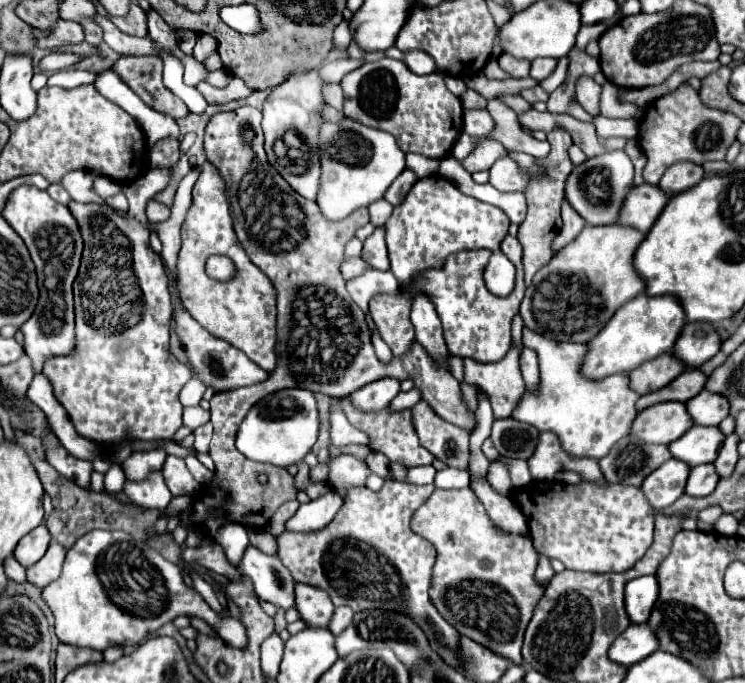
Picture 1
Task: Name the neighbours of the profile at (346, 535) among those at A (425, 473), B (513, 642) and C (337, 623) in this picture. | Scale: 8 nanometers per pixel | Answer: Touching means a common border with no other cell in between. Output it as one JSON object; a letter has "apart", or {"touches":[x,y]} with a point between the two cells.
{"A":{"touches":[418,484]},"B":{"touches":[432,566]},"C":{"touches":[347,606]}}

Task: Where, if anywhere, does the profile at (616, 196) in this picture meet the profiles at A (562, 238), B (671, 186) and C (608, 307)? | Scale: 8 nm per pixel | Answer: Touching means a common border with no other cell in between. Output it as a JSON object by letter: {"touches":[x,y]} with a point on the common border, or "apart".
{"A":{"touches":[576,210]},"B":"apart","C":{"touches":[601,224]}}

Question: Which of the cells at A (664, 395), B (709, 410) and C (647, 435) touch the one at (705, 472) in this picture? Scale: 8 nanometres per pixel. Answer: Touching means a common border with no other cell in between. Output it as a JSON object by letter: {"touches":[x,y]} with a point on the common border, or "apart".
{"A":"apart","B":"apart","C":"apart"}

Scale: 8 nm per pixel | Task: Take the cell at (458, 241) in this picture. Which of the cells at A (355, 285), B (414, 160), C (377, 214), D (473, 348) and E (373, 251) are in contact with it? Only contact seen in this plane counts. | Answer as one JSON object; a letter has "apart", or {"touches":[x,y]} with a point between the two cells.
{"A":{"touches":[396,280]},"B":{"touches":[427,175]},"C":{"touches":[389,217]},"D":{"touches":[445,261]},"E":{"touches":[386,247]}}

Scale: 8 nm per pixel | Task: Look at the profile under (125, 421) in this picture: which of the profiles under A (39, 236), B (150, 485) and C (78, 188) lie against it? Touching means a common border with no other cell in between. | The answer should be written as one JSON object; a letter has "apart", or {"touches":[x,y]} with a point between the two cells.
{"A":{"touches":[72,290]},"B":"apart","C":{"touches":[87,202]}}

